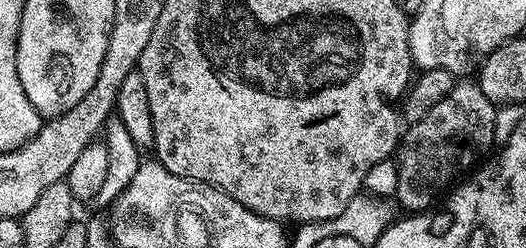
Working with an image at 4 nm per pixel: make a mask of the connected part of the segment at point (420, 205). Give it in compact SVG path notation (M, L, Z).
M466 82L455 83L454 89L440 98L440 102L436 102L436 106L432 106L424 118L409 125L401 133L396 149L396 200L399 205L402 203L406 207L407 213L427 211L435 203L433 200L437 192L445 193L459 177L469 173L495 147L493 126L496 105L484 98L484 90L480 90L476 82L462 83Z

